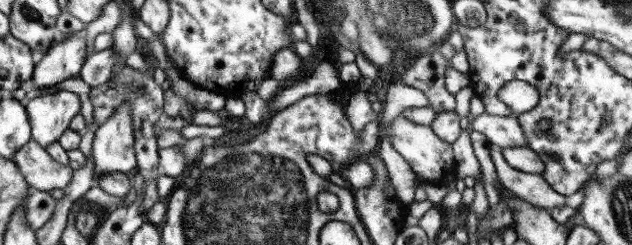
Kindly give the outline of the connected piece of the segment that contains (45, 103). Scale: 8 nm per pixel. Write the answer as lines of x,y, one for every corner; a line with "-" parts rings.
58,91
32,98
26,104
31,122
31,138
42,148
58,142
76,113
80,113
80,99
71,91

